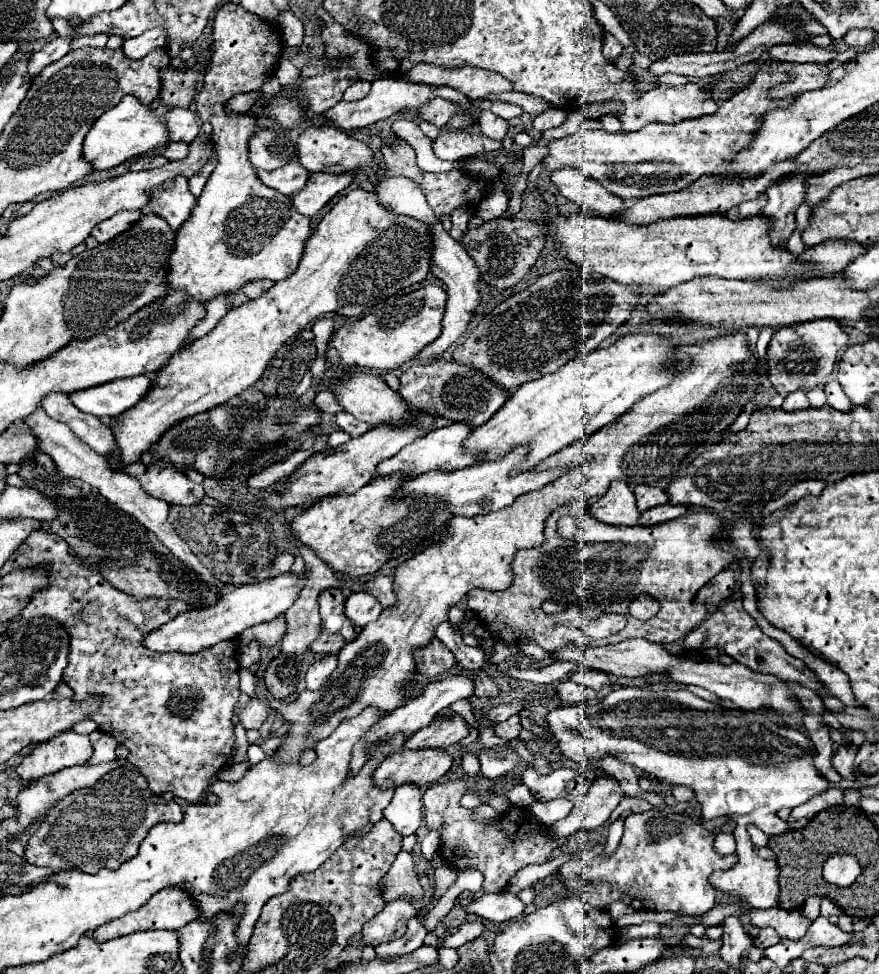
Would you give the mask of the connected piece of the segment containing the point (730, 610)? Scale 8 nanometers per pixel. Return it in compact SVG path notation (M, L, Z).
M728 601L724 607L720 607L716 613L712 613L710 619L700 623L700 627L696 627L682 641L684 651L690 651L690 649L692 651L704 651L704 649L714 647L714 645L720 651L724 651L726 655L730 655L734 661L750 667L756 673L770 673L770 675L776 675L784 681L796 681L796 683L802 683L804 687L810 687L812 691L824 689L824 685L816 679L816 675L800 659L788 655L778 641L766 637L760 631L758 623L742 609L742 601Z

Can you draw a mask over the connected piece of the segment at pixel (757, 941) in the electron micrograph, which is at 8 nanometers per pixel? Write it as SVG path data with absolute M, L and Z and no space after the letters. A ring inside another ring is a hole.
M772 927L761 929L759 934L753 938L752 945L761 949L766 949L780 941L781 937Z

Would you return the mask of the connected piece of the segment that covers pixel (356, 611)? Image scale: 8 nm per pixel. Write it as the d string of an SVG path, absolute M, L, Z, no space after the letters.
M352 593L348 599L346 599L346 609L344 613L348 615L348 619L354 623L356 627L356 633L360 633L364 629L364 625L368 625L370 621L378 619L382 611L382 605L376 597L368 595L368 593Z

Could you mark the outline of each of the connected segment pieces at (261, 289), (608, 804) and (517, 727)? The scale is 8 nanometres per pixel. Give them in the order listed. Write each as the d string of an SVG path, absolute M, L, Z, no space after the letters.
M252 281L248 283L248 287L244 287L244 293L248 299L258 299L260 295L264 295L274 283L272 281Z
M596 775L596 781L584 795L584 799L574 801L572 813L564 821L556 821L550 833L556 837L568 837L578 829L602 827L610 813L618 807L624 797L618 782L610 775Z
M512 715L508 721L500 723L494 727L496 735L498 737L504 737L504 739L516 739L522 731L522 725L520 725L520 715Z

